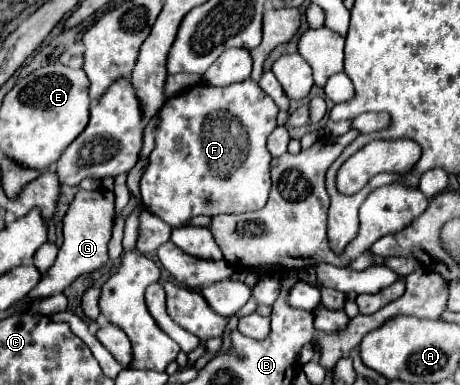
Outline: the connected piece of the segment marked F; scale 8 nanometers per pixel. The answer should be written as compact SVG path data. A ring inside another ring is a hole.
M250 78L232 86L214 88L196 84L178 96L172 96L160 108L160 124L156 130L156 146L150 154L150 164L140 180L144 208L172 228L186 224L194 216L242 214L262 210L270 194L270 160L266 138L276 128L278 106Z

